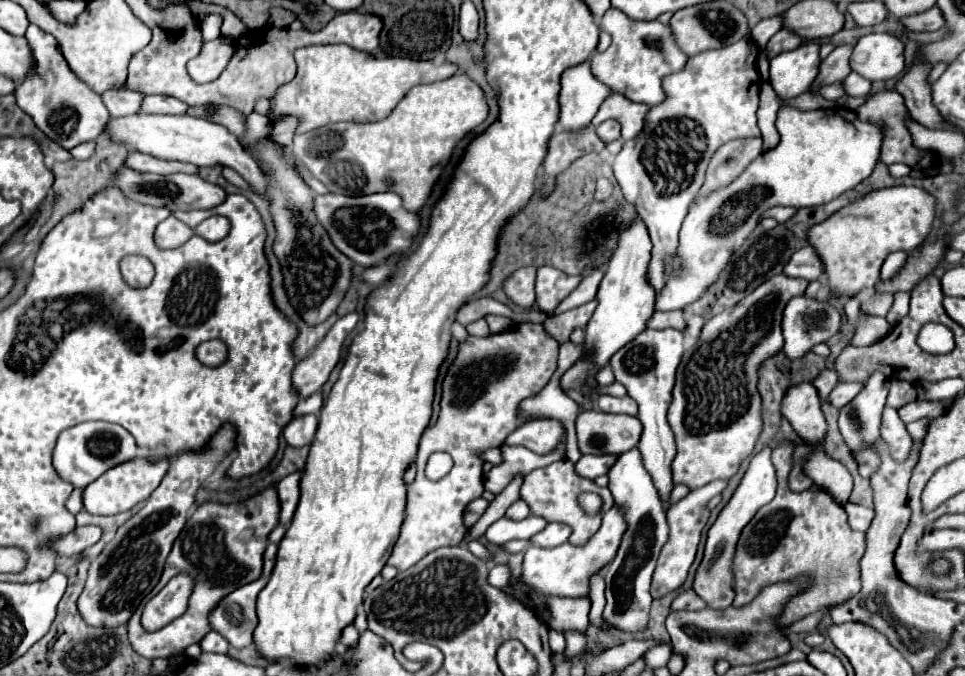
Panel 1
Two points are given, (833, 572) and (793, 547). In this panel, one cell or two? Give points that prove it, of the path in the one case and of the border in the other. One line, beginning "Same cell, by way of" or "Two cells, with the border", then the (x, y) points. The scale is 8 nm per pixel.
Same cell, by way of (804, 564)

